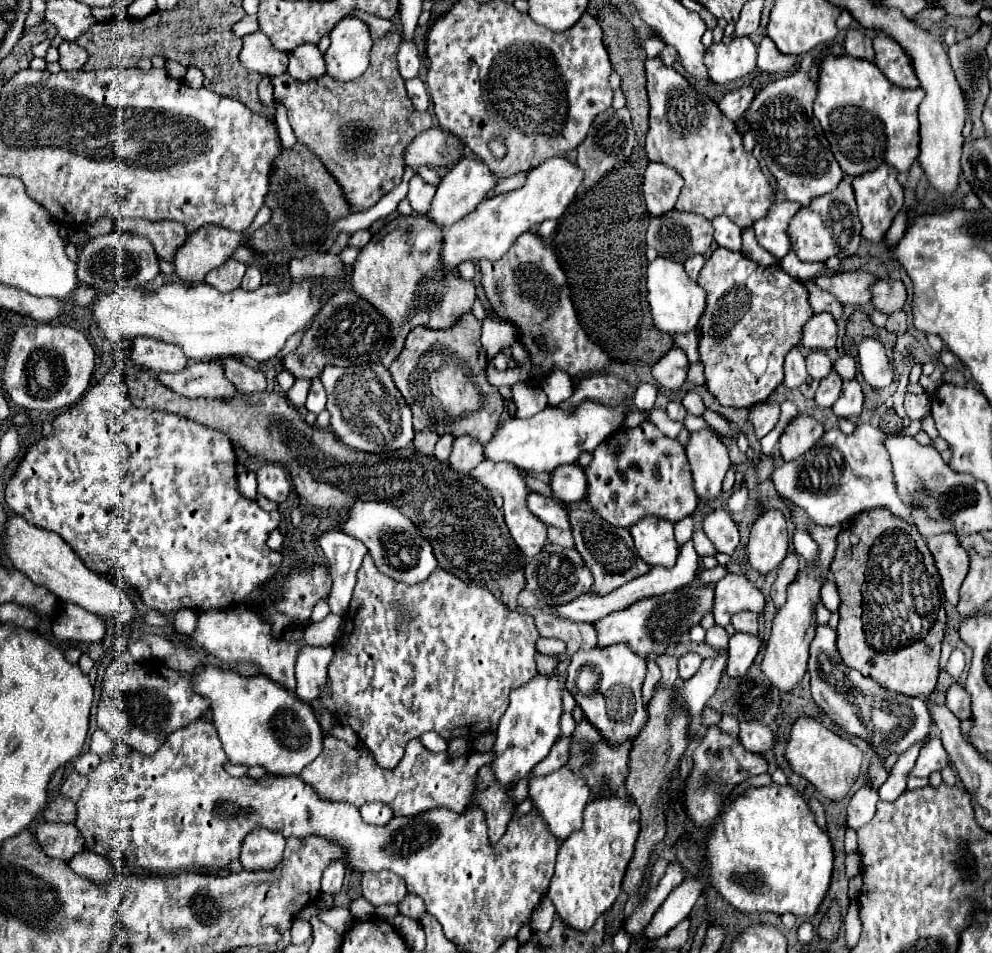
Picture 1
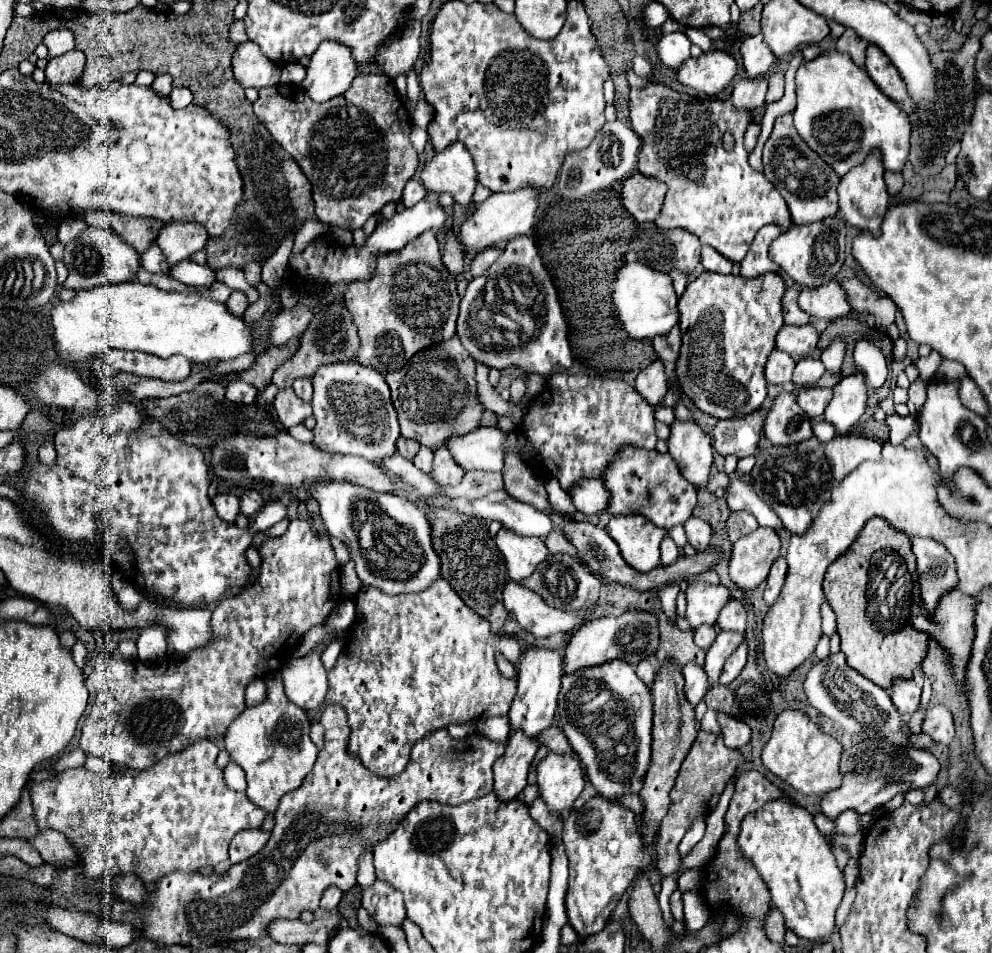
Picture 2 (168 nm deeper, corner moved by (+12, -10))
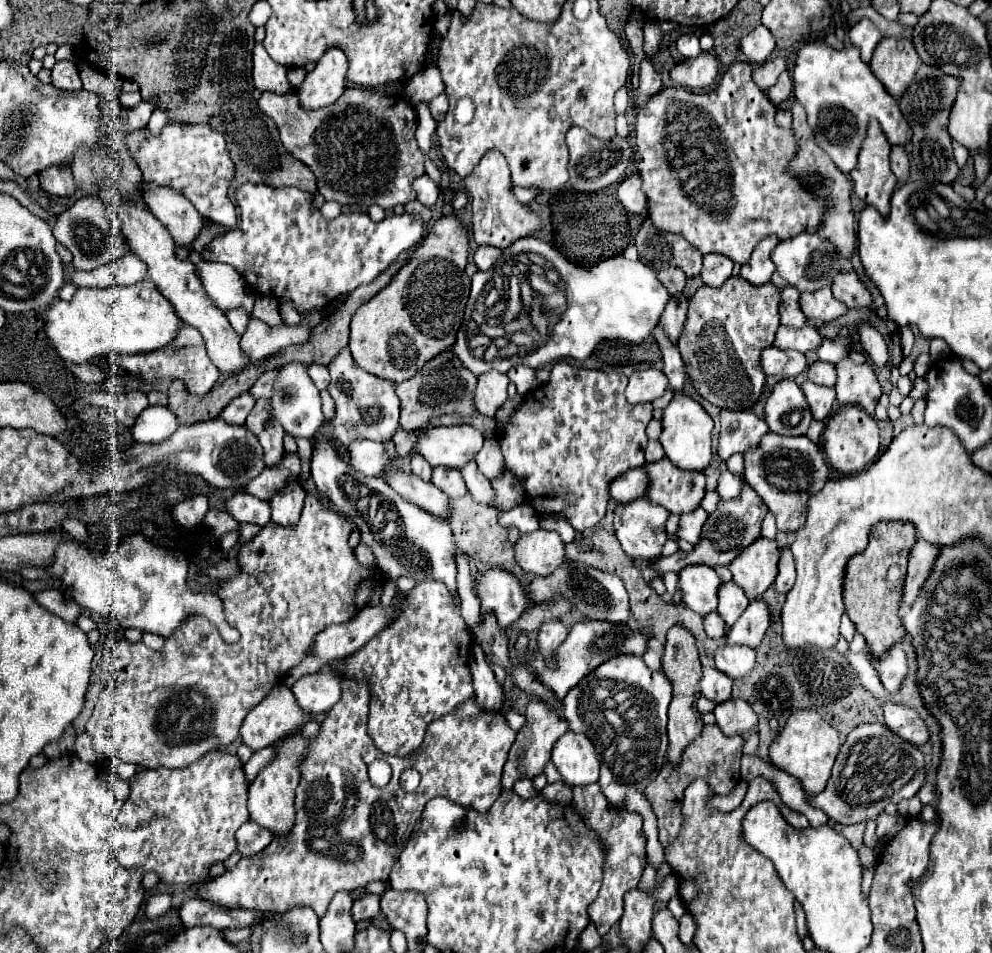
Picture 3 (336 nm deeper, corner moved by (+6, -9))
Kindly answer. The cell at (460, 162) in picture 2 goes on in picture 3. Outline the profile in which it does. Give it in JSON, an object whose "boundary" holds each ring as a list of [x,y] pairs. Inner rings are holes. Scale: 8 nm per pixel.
{"boundary":[[[488,151],[480,165],[474,169],[470,177],[464,179],[464,189],[472,199],[472,229],[476,245],[492,245],[498,249],[506,249],[522,237],[528,237],[542,229],[540,217],[522,205],[512,193],[512,179],[508,161],[500,151]]]}

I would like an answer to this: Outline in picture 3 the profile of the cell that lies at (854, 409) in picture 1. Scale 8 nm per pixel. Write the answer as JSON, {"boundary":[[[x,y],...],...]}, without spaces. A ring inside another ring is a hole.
{"boundary":[[[850,357],[836,363],[836,399],[840,405],[858,405],[874,415],[874,407],[882,395],[880,383],[870,365],[856,365]]]}

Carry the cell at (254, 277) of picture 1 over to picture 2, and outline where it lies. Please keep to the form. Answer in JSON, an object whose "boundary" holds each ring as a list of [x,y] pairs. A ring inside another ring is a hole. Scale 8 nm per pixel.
{"boundary":[[[234,290],[232,294],[230,294],[230,298],[228,298],[228,302],[226,302],[226,306],[228,306],[228,310],[232,310],[232,314],[244,314],[244,310],[248,308],[248,298],[246,298],[246,294],[244,292],[240,292],[240,290]]]}

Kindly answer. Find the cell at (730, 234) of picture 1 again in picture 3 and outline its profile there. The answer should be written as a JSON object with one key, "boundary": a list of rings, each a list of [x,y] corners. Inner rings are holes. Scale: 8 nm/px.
{"boundary":[[[716,253],[704,255],[700,277],[702,277],[704,285],[708,285],[708,287],[722,287],[726,283],[726,279],[732,275],[732,267],[734,267],[734,263],[724,255],[716,255]]]}

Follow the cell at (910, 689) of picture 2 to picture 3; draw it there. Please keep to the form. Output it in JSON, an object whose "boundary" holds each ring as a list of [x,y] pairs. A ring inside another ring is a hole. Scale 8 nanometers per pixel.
{"boundary":[[[894,643],[882,657],[874,659],[872,651],[868,649],[868,645],[862,649],[862,653],[868,657],[868,661],[874,665],[874,669],[880,675],[880,681],[884,685],[886,691],[896,693],[896,689],[900,689],[902,679],[908,673],[908,663],[906,663],[906,653],[902,651],[902,647],[898,643]]]}

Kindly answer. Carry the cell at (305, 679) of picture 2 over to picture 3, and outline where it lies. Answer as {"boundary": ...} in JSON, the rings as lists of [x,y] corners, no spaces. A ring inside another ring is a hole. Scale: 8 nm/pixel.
{"boundary":[[[314,673],[312,677],[302,677],[292,693],[306,713],[320,715],[340,699],[340,681],[342,677],[336,673]]]}

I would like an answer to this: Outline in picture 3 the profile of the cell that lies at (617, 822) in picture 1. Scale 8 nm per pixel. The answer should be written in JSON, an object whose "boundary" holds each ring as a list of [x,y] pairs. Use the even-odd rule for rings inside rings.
{"boundary":[[[598,783],[585,787],[572,787],[574,793],[574,805],[584,817],[588,825],[592,825],[594,831],[600,833],[600,837],[608,843],[608,855],[606,855],[606,867],[604,867],[604,883],[598,893],[598,897],[590,903],[590,919],[596,925],[600,935],[606,935],[612,925],[616,925],[622,919],[624,911],[624,893],[638,887],[638,881],[642,877],[642,871],[646,867],[646,837],[642,831],[642,817],[632,811],[618,811],[614,809],[604,793],[602,793]],[[590,790],[595,791],[594,797],[590,796]]]}

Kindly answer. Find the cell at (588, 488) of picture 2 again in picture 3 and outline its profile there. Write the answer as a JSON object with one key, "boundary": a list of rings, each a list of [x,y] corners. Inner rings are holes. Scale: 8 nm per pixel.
{"boundary":[[[642,467],[626,471],[610,487],[610,497],[614,497],[614,503],[618,503],[618,501],[634,501],[636,497],[642,497],[648,491],[646,481],[648,481],[648,473]]]}

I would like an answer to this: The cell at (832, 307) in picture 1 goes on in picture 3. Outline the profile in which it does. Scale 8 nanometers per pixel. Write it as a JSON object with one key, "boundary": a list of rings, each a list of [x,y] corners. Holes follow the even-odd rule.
{"boundary":[[[784,287],[782,301],[780,301],[780,323],[788,327],[802,327],[806,323],[806,317],[798,305],[798,291]]]}

